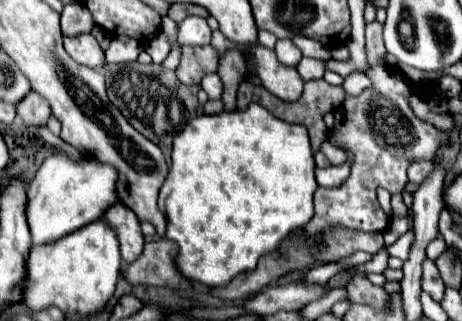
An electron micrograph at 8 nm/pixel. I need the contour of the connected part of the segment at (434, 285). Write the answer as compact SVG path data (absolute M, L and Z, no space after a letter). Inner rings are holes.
M428 258L422 264L422 290L428 292L436 302L440 302L440 298L444 296L444 290L446 290L434 260L428 260Z

